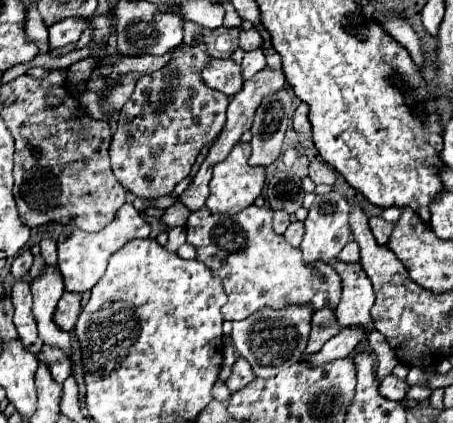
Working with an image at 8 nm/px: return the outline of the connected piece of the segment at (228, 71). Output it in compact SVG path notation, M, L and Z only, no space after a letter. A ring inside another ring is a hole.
M212 59L212 63L202 71L202 79L210 89L216 89L228 97L236 95L244 85L240 65L232 59Z

